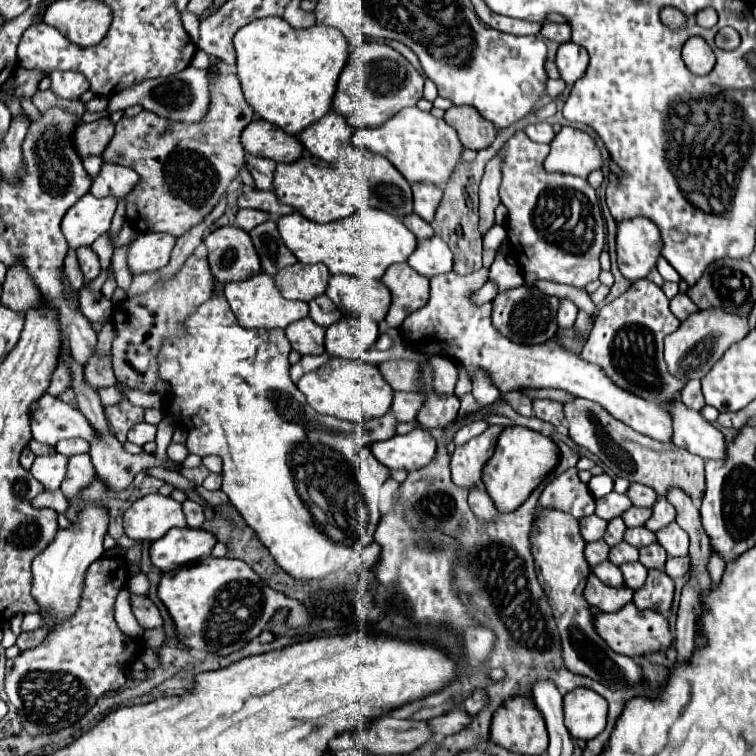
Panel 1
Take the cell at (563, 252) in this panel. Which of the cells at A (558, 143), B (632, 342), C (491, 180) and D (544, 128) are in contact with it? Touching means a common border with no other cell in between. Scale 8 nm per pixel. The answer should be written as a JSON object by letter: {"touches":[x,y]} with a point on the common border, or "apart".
{"A":{"touches":[558,171]},"B":"apart","C":{"touches":[501,178]},"D":{"touches":[534,140]}}

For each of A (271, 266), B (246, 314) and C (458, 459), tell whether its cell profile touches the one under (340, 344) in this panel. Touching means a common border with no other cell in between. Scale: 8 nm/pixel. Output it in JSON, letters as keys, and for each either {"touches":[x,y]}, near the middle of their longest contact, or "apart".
{"A":"apart","B":"apart","C":"apart"}

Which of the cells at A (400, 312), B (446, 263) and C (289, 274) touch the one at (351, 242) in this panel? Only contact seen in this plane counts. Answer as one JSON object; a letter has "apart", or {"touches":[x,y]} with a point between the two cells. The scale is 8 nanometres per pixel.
{"A":{"touches":[389,266]},"B":{"touches":[412,251]},"C":{"touches":[317,262]}}

